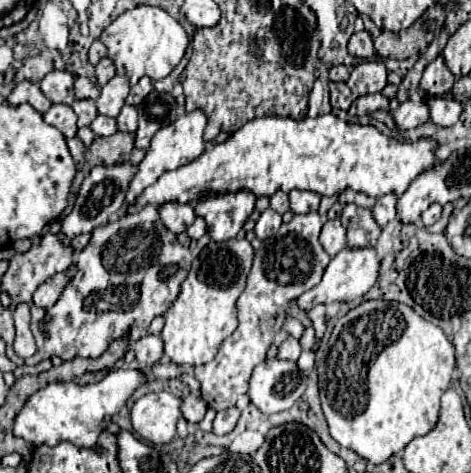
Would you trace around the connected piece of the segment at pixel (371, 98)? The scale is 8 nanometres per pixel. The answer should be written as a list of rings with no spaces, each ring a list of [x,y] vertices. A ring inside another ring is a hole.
[[[373,93],[356,99],[348,110],[348,115],[350,117],[371,115],[379,109],[389,109],[389,99],[383,93]]]

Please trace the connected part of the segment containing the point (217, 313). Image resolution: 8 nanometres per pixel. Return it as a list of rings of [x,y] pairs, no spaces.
[[[229,239],[223,243],[209,241],[209,245],[199,253],[199,257],[193,261],[193,267],[187,275],[187,279],[181,283],[181,293],[173,301],[173,305],[165,311],[165,327],[161,333],[161,339],[165,343],[165,355],[177,363],[177,365],[201,365],[209,363],[219,345],[225,337],[229,337],[237,329],[237,297],[245,289],[245,281],[251,269],[253,261],[253,247],[247,239]]]

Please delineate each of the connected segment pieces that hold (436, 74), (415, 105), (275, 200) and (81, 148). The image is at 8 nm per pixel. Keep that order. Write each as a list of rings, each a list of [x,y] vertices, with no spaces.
[[[439,55],[435,61],[431,61],[425,71],[423,71],[423,79],[421,79],[421,89],[431,95],[431,97],[437,97],[437,95],[445,95],[451,91],[455,83],[455,77],[453,73],[449,71],[449,67],[445,65],[445,59]]]
[[[407,99],[399,105],[399,109],[393,113],[395,123],[401,131],[407,129],[415,129],[419,125],[423,125],[425,121],[429,121],[429,103],[427,99]]]
[[[277,191],[277,193],[273,193],[273,197],[271,197],[271,209],[275,209],[277,213],[285,213],[285,211],[289,211],[289,199],[287,199],[287,195],[283,193],[283,191]]]
[[[73,137],[73,139],[67,139],[67,145],[69,145],[69,151],[71,151],[71,157],[75,159],[75,163],[81,163],[85,159],[85,145],[79,137]]]

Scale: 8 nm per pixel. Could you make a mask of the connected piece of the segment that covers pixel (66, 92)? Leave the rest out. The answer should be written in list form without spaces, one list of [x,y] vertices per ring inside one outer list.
[[[51,71],[51,73],[47,73],[41,79],[39,87],[45,93],[45,97],[51,99],[53,103],[71,105],[75,101],[75,95],[73,95],[73,75],[67,73],[67,71]]]

